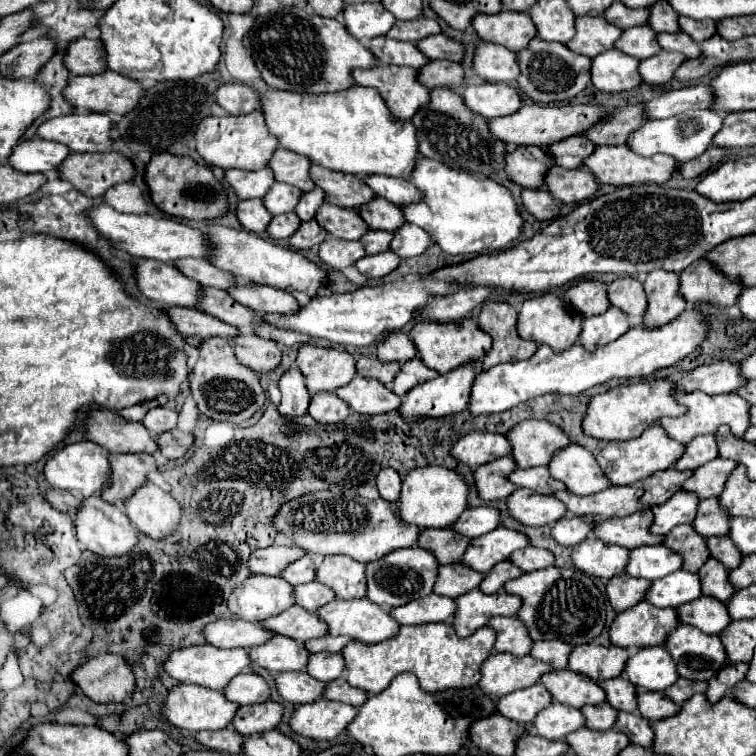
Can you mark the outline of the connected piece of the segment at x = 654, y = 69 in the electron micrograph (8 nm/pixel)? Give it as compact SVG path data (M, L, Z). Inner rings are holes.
M659 52L639 64L639 74L647 84L667 84L683 60L685 56L679 52Z

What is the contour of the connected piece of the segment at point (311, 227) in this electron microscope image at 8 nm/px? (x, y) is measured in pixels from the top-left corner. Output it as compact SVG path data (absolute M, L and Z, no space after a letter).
M315 220L303 222L301 228L289 238L289 246L293 250L309 250L317 244L321 244L327 238L327 230L321 228Z

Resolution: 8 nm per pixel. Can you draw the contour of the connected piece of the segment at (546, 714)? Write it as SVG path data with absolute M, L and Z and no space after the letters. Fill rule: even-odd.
M553 702L533 722L533 728L539 736L547 740L563 740L567 734L585 726L585 716L581 710ZM543 732L543 734L541 734Z

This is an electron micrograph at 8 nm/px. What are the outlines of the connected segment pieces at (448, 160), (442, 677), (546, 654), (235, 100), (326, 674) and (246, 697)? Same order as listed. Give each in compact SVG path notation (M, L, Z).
M451 88L431 90L429 106L421 108L411 122L417 128L419 152L423 152L423 156L443 162L449 168L467 170L479 178L489 178L505 170L507 144L491 134L487 118L471 112L463 104L463 96L459 92L453 92Z
M419 624L419 626L401 626L395 638L377 642L377 644L363 644L351 642L343 648L343 656L349 668L349 684L369 694L383 692L391 680L401 672L413 672L421 688L427 692L441 692L449 688L465 688L475 686L481 676L481 664L493 652L495 644L495 630L489 626L479 628L469 638L459 638L451 624Z
M545 640L545 642L535 642L531 656L551 664L555 670L567 668L567 660L571 654L571 646L563 644L561 640Z
M239 82L219 86L215 96L217 96L217 104L235 116L255 112L261 106L261 94L251 86L245 86Z
M319 652L313 654L309 664L307 664L307 672L311 672L313 678L323 680L323 682L331 682L339 676L345 674L345 664L343 664L343 656L335 654L335 652Z
M241 672L241 674L237 674L227 684L227 688L223 692L225 692L225 696L229 700L233 700L233 702L237 702L241 706L265 702L271 696L269 684L259 674L253 674L253 672Z

